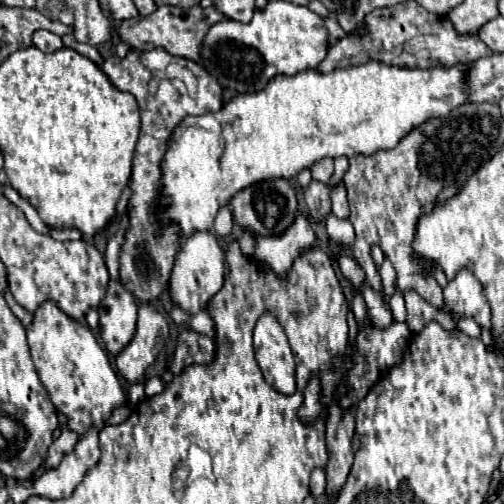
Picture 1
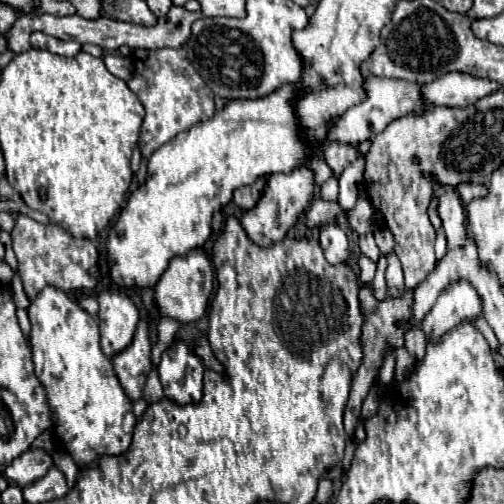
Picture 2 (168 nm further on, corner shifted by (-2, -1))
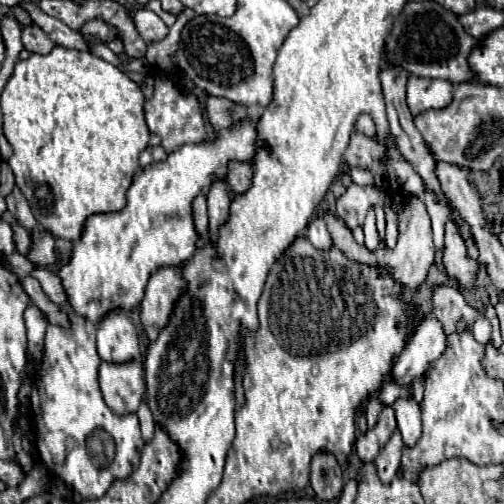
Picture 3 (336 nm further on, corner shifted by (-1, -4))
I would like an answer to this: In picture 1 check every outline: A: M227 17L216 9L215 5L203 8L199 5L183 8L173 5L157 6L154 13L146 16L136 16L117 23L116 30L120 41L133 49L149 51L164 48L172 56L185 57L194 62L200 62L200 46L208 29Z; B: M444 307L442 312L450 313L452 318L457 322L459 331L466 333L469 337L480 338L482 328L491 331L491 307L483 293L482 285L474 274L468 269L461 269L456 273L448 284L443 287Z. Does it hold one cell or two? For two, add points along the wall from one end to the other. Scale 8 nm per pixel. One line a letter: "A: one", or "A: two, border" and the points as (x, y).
A: one
B: two, border (450, 313), (455, 312), (460, 316), (471, 316), (481, 328)

